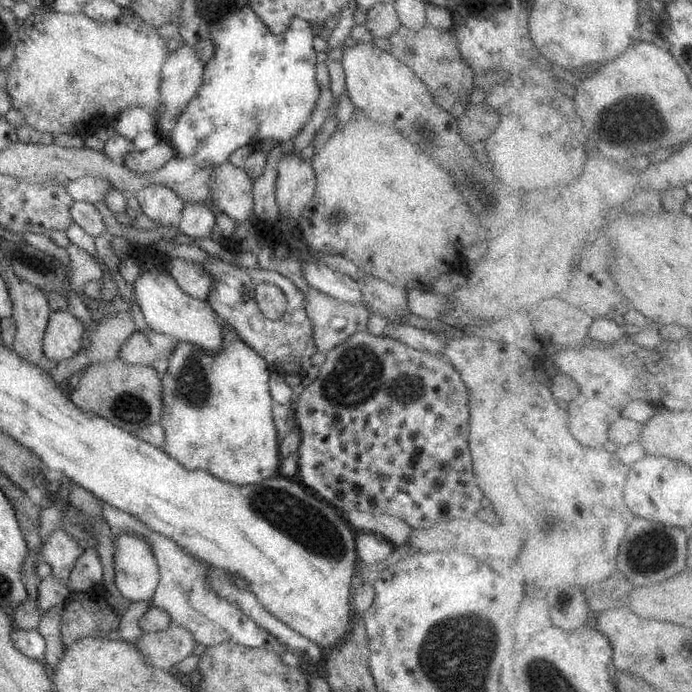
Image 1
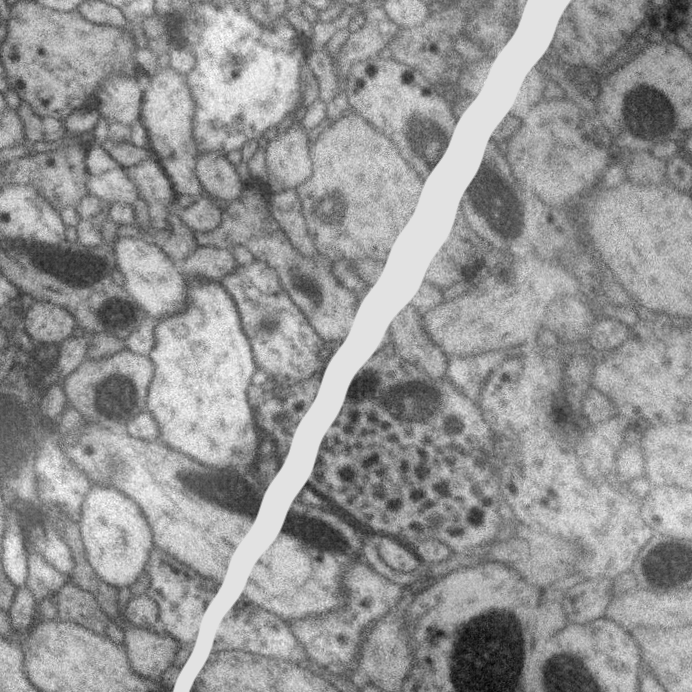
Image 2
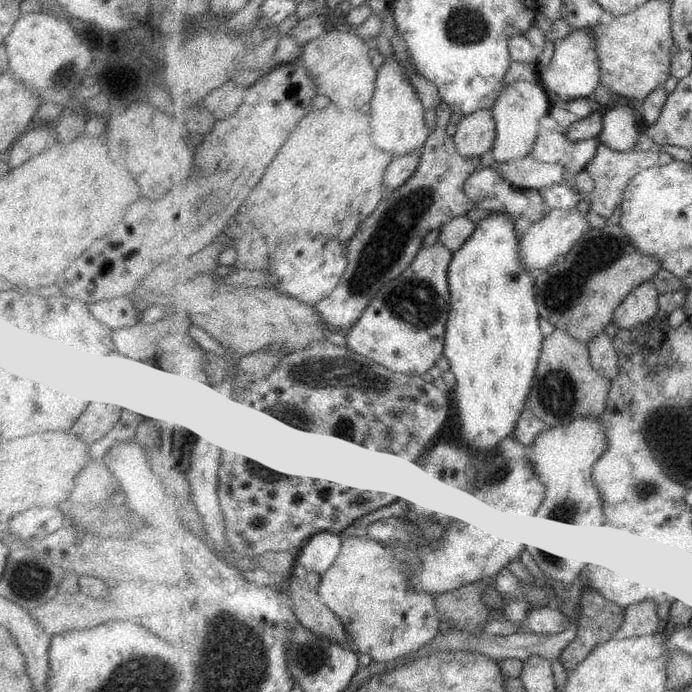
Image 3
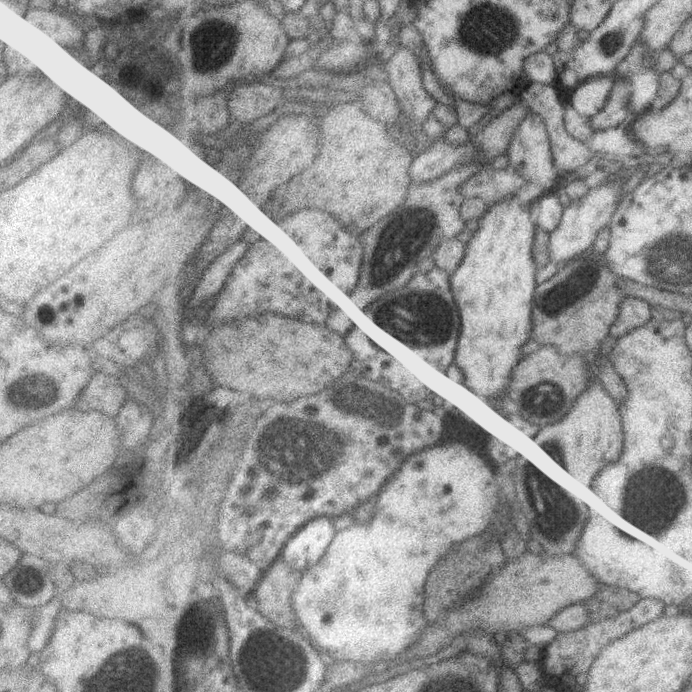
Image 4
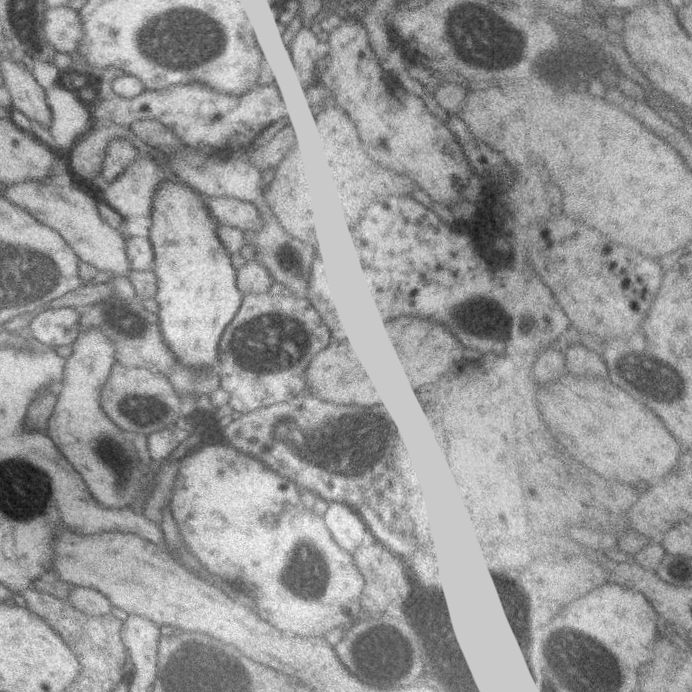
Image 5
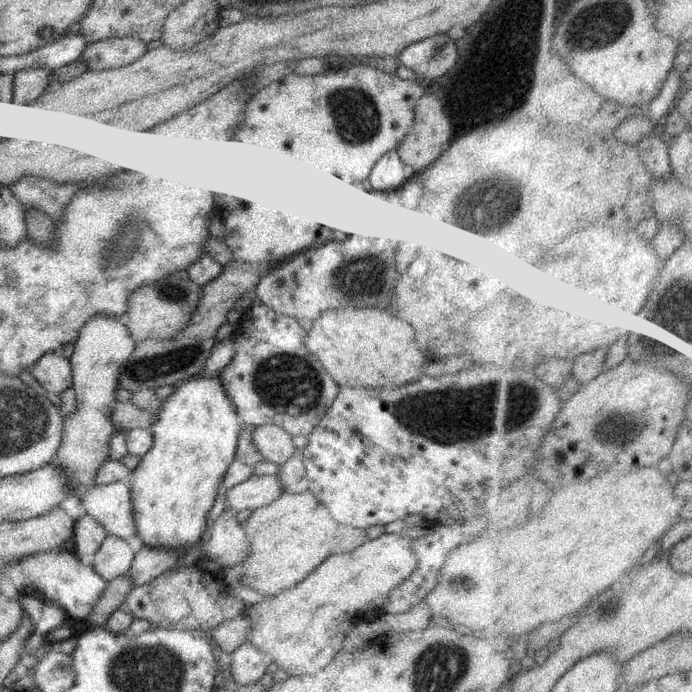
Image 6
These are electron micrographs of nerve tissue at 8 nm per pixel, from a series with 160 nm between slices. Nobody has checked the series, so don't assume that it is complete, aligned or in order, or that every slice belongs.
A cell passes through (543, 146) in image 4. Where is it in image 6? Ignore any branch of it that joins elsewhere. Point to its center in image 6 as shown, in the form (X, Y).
(107, 505)

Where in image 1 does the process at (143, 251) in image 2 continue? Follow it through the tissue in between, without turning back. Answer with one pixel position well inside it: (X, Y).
(163, 307)

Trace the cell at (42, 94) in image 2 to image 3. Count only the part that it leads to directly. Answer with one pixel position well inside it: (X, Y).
(635, 55)

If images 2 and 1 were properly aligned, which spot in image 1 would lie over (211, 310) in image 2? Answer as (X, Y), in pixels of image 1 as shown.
(219, 323)

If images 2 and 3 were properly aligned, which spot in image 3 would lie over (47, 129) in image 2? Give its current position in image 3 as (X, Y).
(633, 126)

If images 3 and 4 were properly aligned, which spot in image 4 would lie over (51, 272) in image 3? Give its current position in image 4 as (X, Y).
(37, 301)

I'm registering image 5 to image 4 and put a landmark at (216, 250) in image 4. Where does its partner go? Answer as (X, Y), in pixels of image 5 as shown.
(479, 235)

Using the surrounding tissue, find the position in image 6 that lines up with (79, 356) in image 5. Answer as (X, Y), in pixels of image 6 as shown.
(82, 332)

